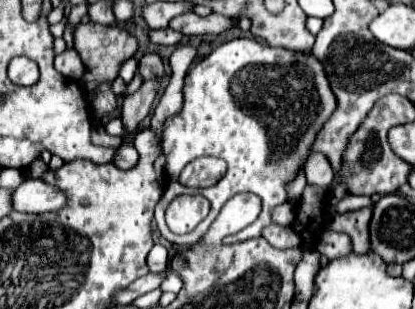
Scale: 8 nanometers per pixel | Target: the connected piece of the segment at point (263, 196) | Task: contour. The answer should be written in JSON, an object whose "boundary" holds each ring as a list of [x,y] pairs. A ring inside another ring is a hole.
{"boundary":[[[234,38],[234,40],[218,46],[212,54],[208,54],[204,60],[200,60],[198,64],[194,64],[188,70],[182,94],[184,94],[182,110],[164,122],[164,134],[162,134],[164,156],[166,156],[166,166],[164,166],[166,190],[160,198],[160,202],[156,204],[156,216],[154,216],[160,234],[172,244],[192,246],[196,240],[200,240],[200,236],[214,222],[214,218],[218,216],[218,212],[226,204],[226,200],[230,200],[232,196],[236,196],[240,192],[250,192],[262,200],[262,212],[254,224],[246,226],[246,232],[226,236],[224,244],[234,244],[234,242],[242,242],[242,240],[260,236],[262,228],[272,224],[272,220],[270,220],[272,208],[278,204],[284,204],[288,200],[286,182],[290,182],[296,176],[298,168],[304,166],[304,160],[310,154],[310,146],[312,146],[316,134],[320,132],[322,124],[330,118],[330,114],[336,108],[336,98],[330,90],[330,84],[328,84],[326,72],[322,70],[322,64],[312,54],[294,54],[284,48],[272,48],[268,44],[256,42],[252,38]],[[200,156],[224,158],[228,164],[226,174],[212,188],[182,186],[178,182],[178,174],[182,172],[182,168],[188,162],[192,162],[194,158],[200,158]],[[180,194],[202,194],[210,202],[210,214],[206,216],[206,220],[202,224],[198,224],[196,230],[192,230],[190,234],[184,234],[184,236],[172,234],[164,222],[166,206],[170,204],[170,200],[174,196],[180,196]]]}

